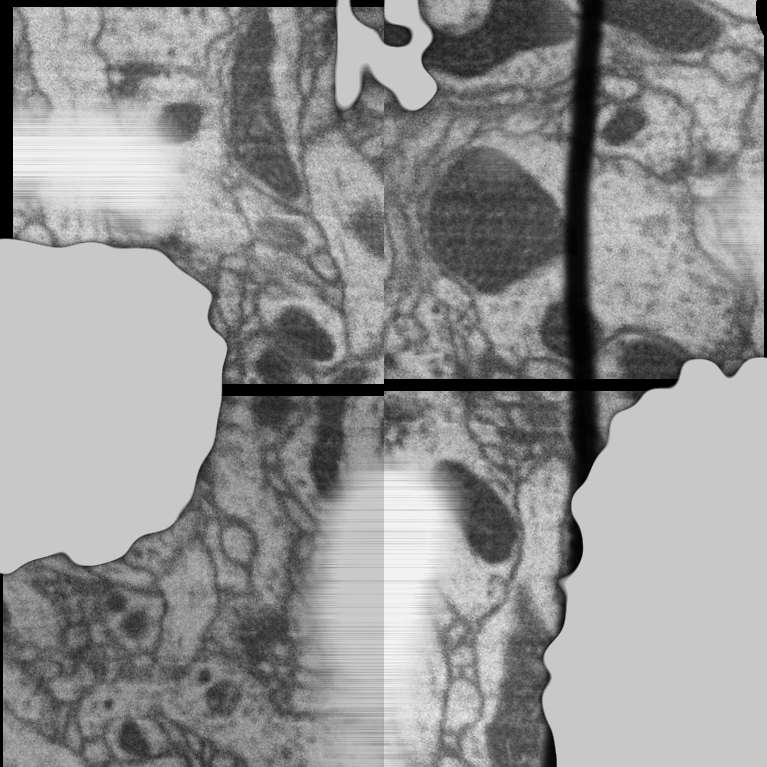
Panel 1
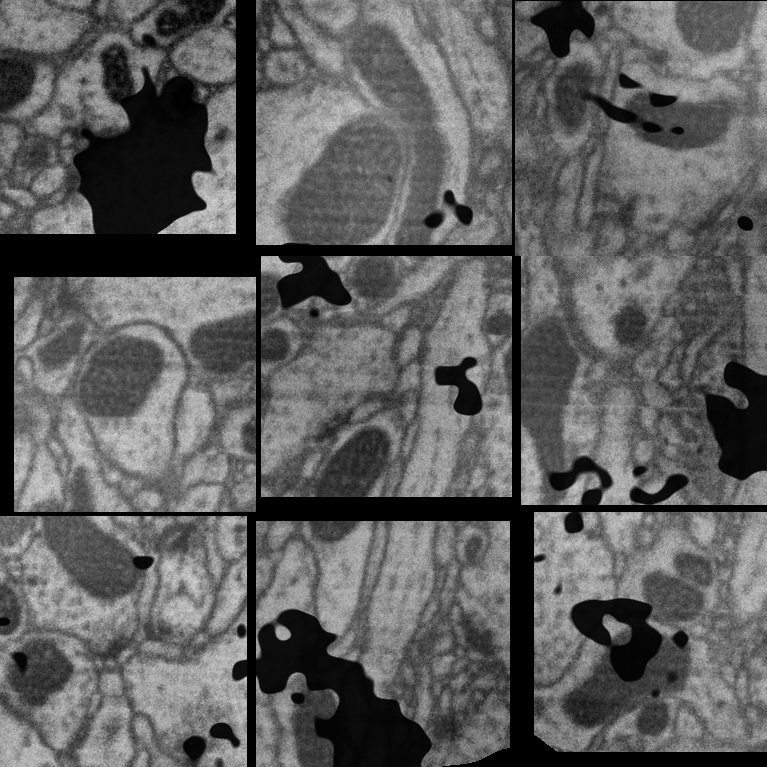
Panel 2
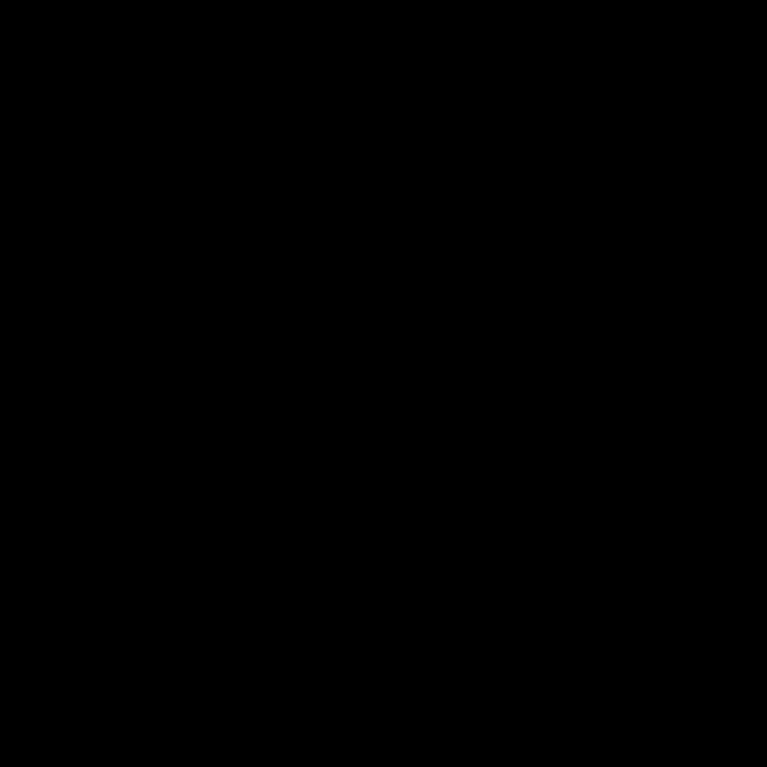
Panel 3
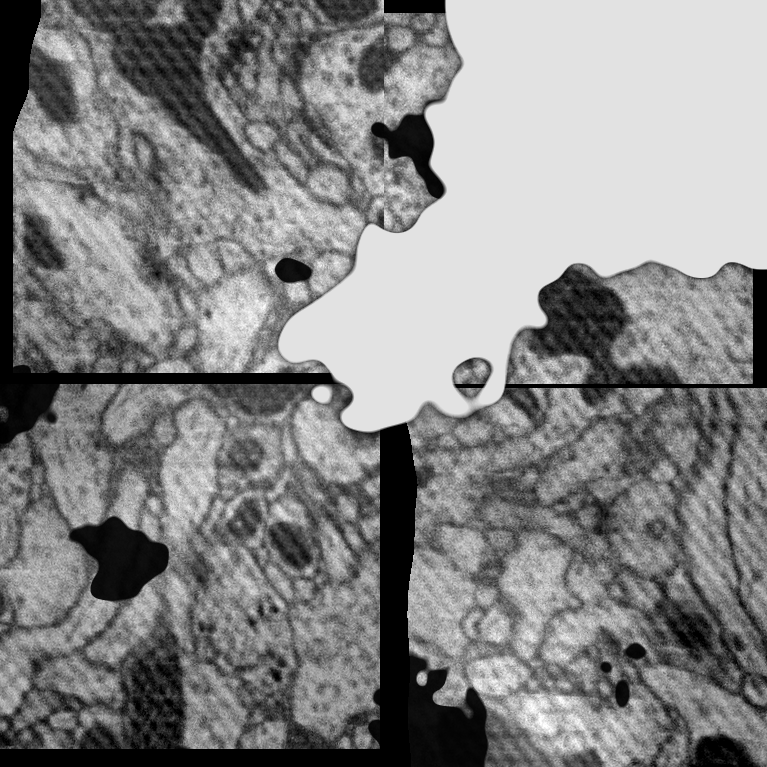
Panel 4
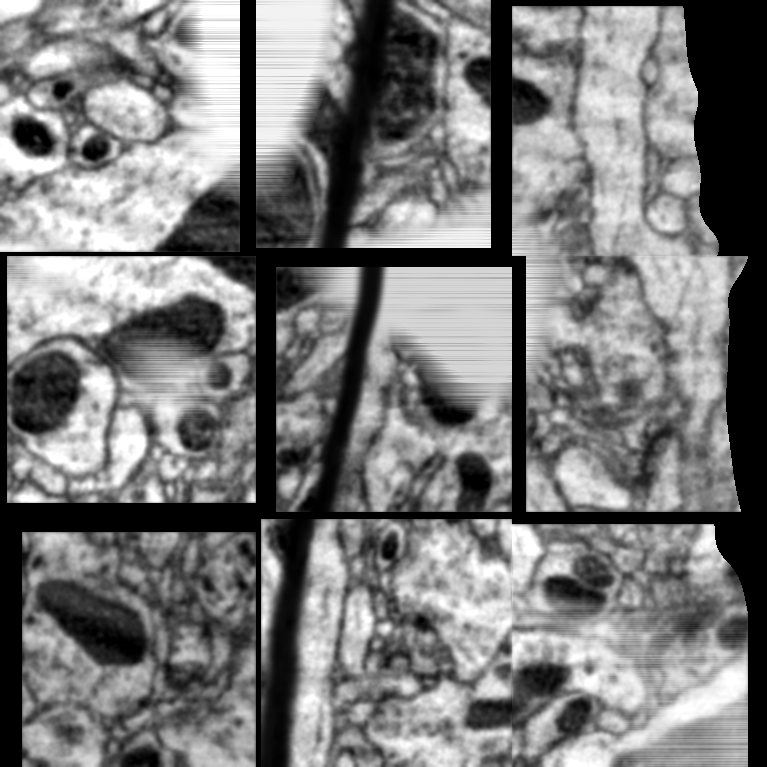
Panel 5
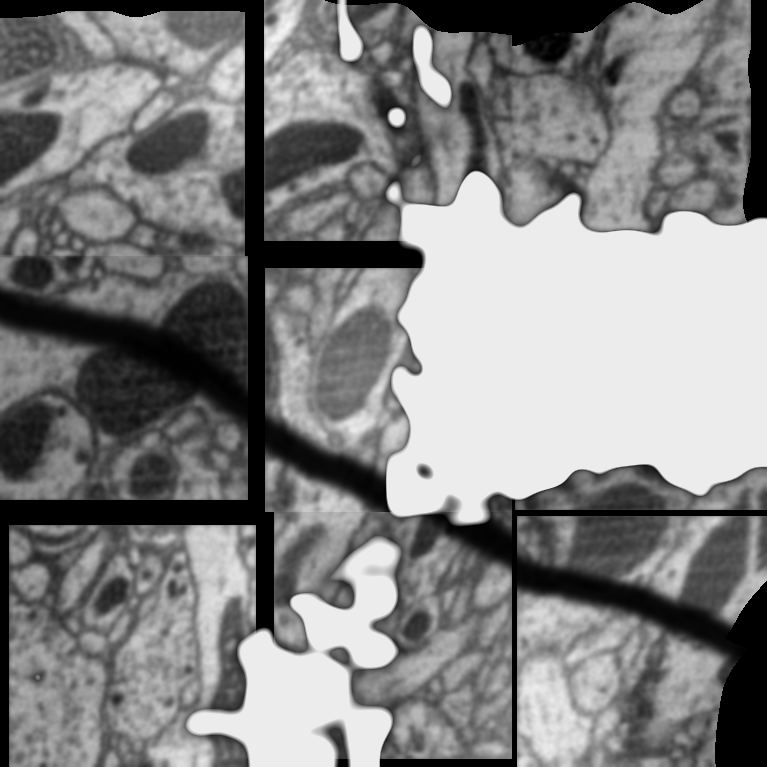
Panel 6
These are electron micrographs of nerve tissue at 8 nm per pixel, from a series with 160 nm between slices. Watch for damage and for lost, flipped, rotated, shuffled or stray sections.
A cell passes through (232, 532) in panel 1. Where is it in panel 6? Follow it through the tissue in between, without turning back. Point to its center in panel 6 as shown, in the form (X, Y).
(500, 575)

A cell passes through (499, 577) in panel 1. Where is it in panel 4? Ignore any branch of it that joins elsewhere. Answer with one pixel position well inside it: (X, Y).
(64, 410)

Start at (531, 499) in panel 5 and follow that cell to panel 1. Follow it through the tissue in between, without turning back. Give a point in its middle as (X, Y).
(191, 588)

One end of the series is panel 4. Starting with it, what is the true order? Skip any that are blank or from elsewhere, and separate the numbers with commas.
4, 6, 1, 5, 2

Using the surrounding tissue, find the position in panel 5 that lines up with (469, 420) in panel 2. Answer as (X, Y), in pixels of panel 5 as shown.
(387, 438)

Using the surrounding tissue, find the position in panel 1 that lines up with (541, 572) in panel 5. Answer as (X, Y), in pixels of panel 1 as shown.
(159, 596)

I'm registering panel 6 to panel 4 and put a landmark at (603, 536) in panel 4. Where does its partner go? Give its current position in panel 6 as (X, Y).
(541, 196)

